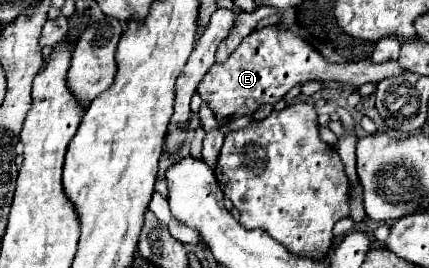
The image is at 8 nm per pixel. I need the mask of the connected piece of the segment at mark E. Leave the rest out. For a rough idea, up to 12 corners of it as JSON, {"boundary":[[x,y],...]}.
{"boundary":[[281,25],[247,35],[197,91],[253,115],[311,79],[379,83],[395,61],[329,63]]}

